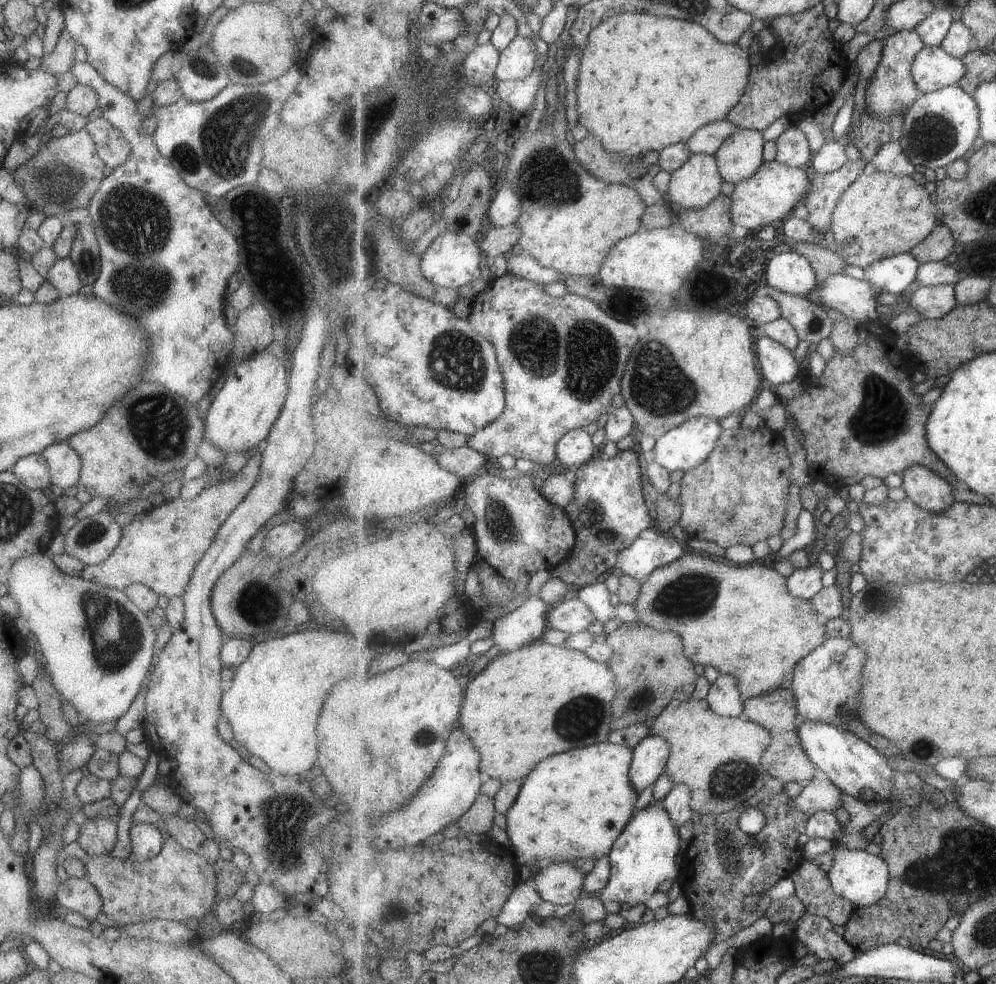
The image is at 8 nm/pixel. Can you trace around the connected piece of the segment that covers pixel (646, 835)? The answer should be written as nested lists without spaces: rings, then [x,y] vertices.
[[[664,800],[654,806],[646,806],[635,814],[609,854],[612,874],[609,885],[599,894],[603,905],[610,901],[628,905],[649,902],[649,898],[663,882],[677,879],[680,873],[677,864],[677,855],[681,848],[679,842],[679,832],[665,811]]]

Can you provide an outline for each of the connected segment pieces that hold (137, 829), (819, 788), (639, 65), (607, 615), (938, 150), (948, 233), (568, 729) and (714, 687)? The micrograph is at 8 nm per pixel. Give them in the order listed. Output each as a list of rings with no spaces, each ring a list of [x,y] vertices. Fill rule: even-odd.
[[[138,823],[130,826],[130,852],[140,858],[157,855],[163,845],[162,828],[155,824]]]
[[[813,779],[797,797],[790,800],[789,806],[811,817],[820,811],[834,812],[842,806],[841,793],[842,790],[832,781]]]
[[[614,13],[591,32],[580,60],[575,90],[579,124],[601,139],[608,153],[623,153],[627,160],[687,142],[699,128],[726,120],[742,101],[752,70],[747,51],[738,43],[721,42],[697,22],[650,13]]]
[[[605,580],[578,589],[575,594],[587,604],[596,621],[606,623],[608,620],[638,621],[634,606],[618,604],[613,606],[609,600],[610,590]]]
[[[950,85],[933,93],[922,95],[904,114],[902,138],[898,141],[914,166],[925,167],[926,170],[939,167],[947,168],[954,160],[965,158],[973,150],[975,140],[980,138],[980,111],[974,96],[958,85]]]
[[[942,223],[936,226],[931,235],[915,246],[910,254],[918,260],[920,264],[930,261],[943,261],[947,256],[951,256],[959,244],[955,241],[952,231]]]
[[[538,640],[517,651],[509,653],[500,652],[497,657],[489,662],[481,673],[469,681],[465,690],[465,701],[461,704],[461,716],[458,727],[464,734],[467,734],[472,746],[479,752],[481,772],[502,782],[509,781],[510,779],[525,780],[539,765],[539,762],[542,762],[545,758],[553,754],[595,745],[596,743],[608,742],[607,740],[609,740],[609,735],[612,731],[612,703],[614,702],[616,693],[617,684],[615,682],[615,676],[607,663],[599,663],[598,661],[592,660],[583,652],[567,649],[562,646],[551,646]]]
[[[721,674],[711,685],[707,700],[710,708],[721,717],[743,717],[745,698],[734,675]]]

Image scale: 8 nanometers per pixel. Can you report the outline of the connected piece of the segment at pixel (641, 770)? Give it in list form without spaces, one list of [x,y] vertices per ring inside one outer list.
[[[649,733],[633,750],[634,761],[630,778],[635,789],[641,794],[666,772],[671,746],[665,738]]]

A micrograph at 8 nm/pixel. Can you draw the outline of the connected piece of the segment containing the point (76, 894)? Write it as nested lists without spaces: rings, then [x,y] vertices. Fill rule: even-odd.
[[[68,878],[59,882],[55,890],[55,902],[67,908],[67,911],[81,915],[92,922],[101,912],[102,901],[95,888],[86,882],[86,878]]]

